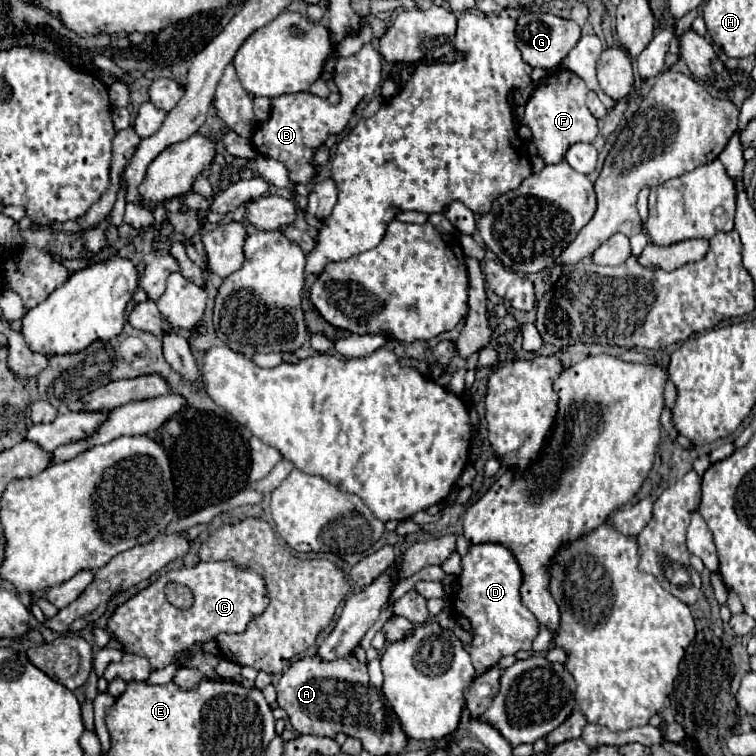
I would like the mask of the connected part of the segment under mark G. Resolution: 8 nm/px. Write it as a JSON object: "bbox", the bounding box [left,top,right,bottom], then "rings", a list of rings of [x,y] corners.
{"bbox":[516,12,580,70],"rings":[[[528,12],[518,18],[516,46],[524,62],[528,62],[532,68],[548,70],[560,64],[568,56],[568,52],[578,44],[578,40],[580,40],[580,26],[574,20],[564,20],[554,14],[542,14],[542,12]]]}

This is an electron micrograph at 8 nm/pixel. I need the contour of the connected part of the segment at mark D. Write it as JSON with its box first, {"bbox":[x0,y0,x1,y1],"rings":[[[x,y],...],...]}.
{"bbox":[448,544,540,676],"rings":[[[472,544],[468,554],[462,556],[462,572],[456,576],[458,590],[448,594],[448,598],[454,614],[464,618],[470,626],[466,632],[472,642],[462,642],[462,646],[470,652],[476,676],[482,676],[486,670],[496,666],[504,656],[530,650],[538,636],[540,624],[520,598],[522,580],[522,568],[504,544]]]}

